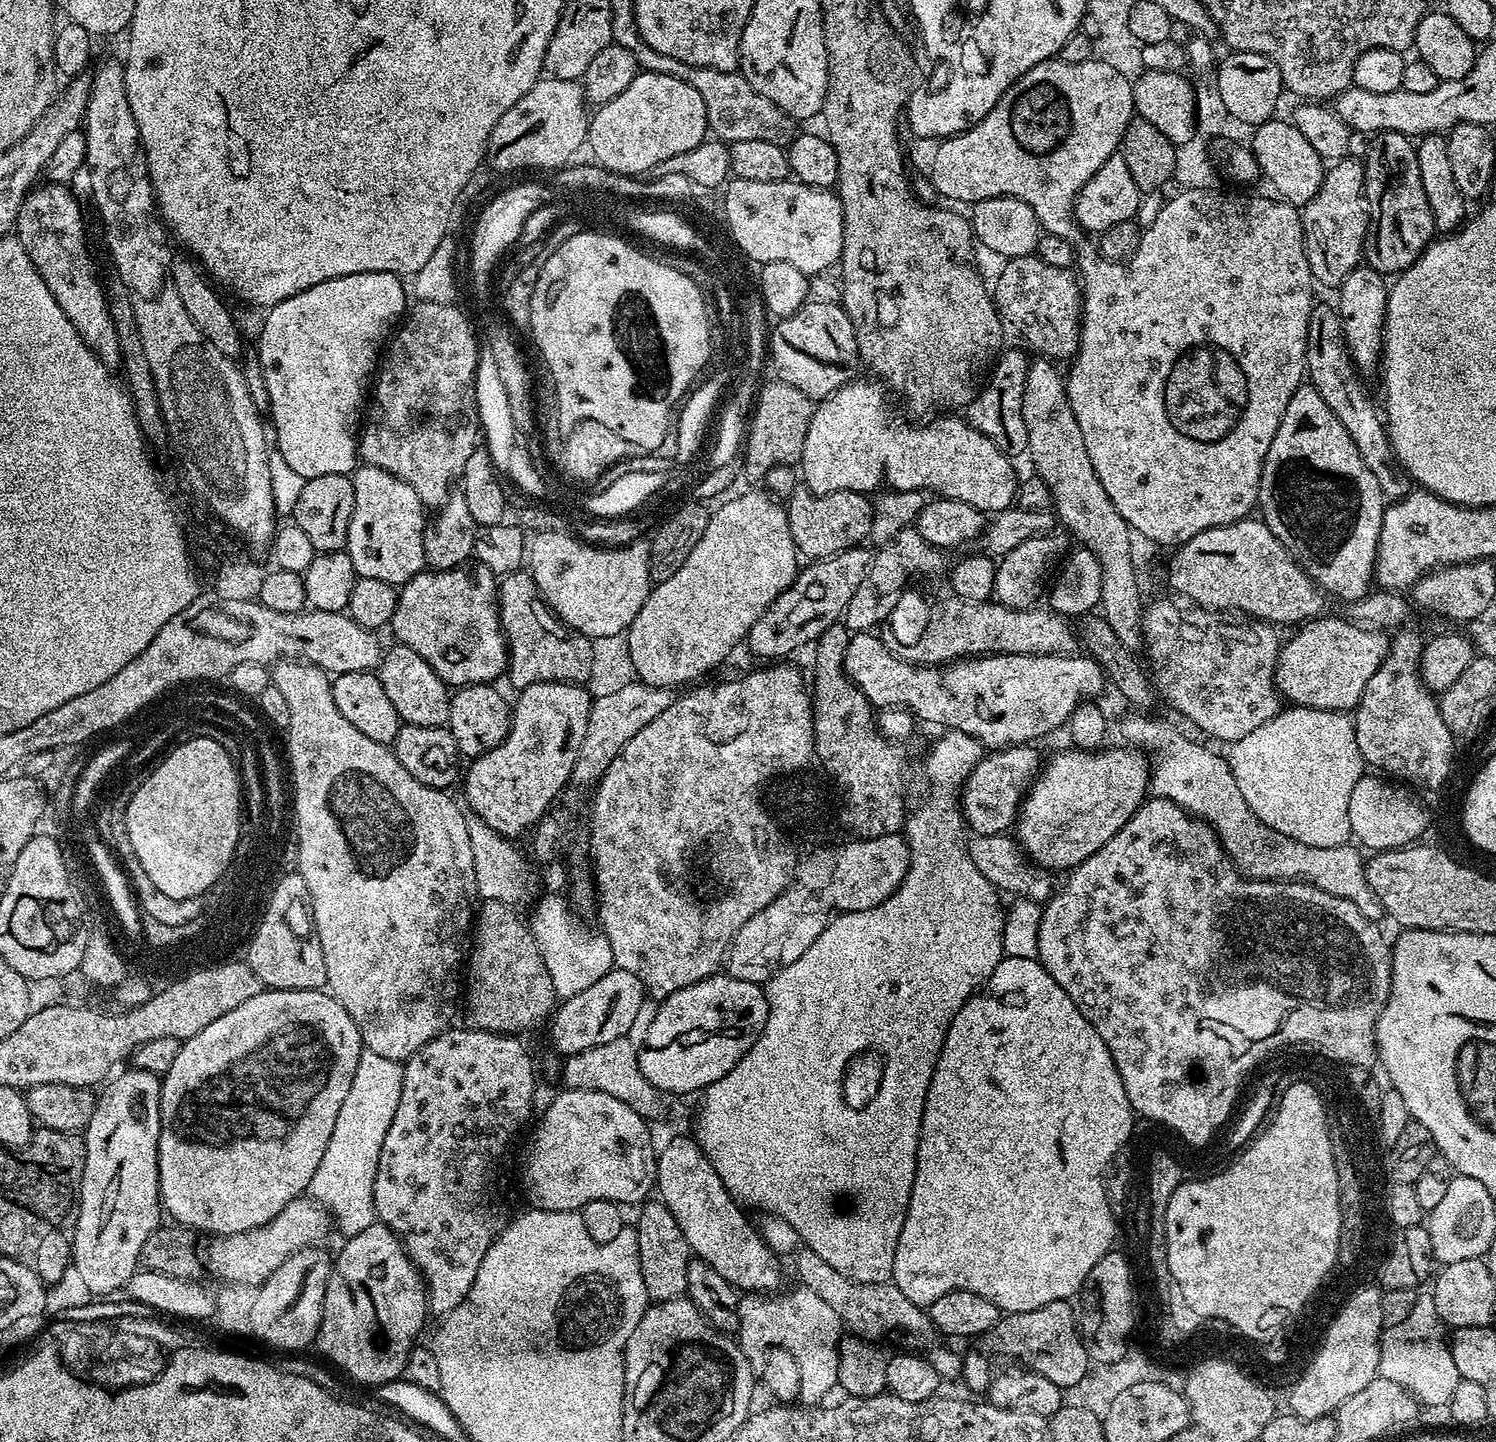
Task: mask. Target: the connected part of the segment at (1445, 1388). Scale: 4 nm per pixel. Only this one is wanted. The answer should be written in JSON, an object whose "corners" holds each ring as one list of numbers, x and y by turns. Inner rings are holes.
{"corners":[[1431,1294,1417,1295,1410,1315,1403,1322,1398,1322,1398,1326,1384,1329,1380,1337,1379,1375,1390,1382,1398,1382,1398,1386,1402,1386,1424,1406,1447,1406,1450,1398,1454,1398,1454,1390,1458,1390,1461,1378,1458,1366,1454,1366,1446,1325,1438,1318,1438,1310,1434,1310]]}

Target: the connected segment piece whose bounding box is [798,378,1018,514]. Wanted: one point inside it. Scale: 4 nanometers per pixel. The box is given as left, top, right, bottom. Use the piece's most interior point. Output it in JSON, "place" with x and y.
{"place":[852,445]}

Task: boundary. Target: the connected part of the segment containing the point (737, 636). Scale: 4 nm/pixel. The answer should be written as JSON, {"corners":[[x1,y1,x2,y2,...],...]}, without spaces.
{"corners":[[759,490,759,492,744,492,741,496,726,501,717,512,713,511,709,515,706,530,702,530,702,538,698,538,698,546,694,546,694,550,690,550,690,558,686,558,686,562,682,562,682,566,678,566,678,570,674,570,674,574,670,578,666,578,666,582,653,587,642,606,642,610,638,610,638,618,634,618,634,622,628,628,626,635,628,637,629,656,632,659,635,675,643,683,655,688,679,689,680,684,689,683,688,685,691,685,696,682,691,682,691,680,696,680,699,676,714,671,739,644,741,647,745,643,749,630,754,626,754,622,758,622,758,618,762,618,762,614,770,606,770,602,778,599,795,582,798,571,796,560,798,561,798,553,794,546,794,538,790,534,788,510,779,499,773,498,764,490]]}

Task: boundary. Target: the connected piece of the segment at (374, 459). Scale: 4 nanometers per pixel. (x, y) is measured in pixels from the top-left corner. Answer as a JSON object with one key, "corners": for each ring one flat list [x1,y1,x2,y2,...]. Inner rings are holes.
{"corners":[[420,302,415,306,417,308,413,312,411,309,399,325,400,333,398,328,391,337,386,355,379,365,374,395,358,436,358,456,363,463,386,470,402,482,414,486,425,509,436,510,459,481,470,454,474,454,478,446,476,435,479,437,482,432,475,387,470,383,470,370,479,364,481,345,473,321,467,315,464,317,455,303]]}

